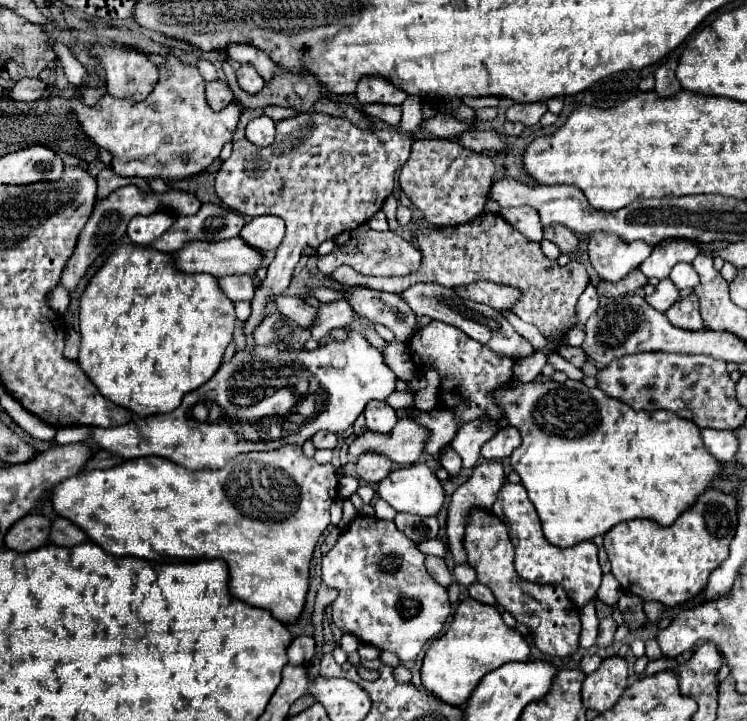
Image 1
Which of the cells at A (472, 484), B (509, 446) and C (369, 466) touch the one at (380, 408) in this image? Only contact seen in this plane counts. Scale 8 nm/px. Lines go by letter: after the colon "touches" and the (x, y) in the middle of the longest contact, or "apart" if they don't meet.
A: apart
B: apart
C: apart

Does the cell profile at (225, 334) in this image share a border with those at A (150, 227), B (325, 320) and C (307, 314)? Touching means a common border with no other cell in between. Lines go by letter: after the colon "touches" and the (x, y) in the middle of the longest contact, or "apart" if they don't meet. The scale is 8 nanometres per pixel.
A: touches (141, 245)
B: apart
C: apart

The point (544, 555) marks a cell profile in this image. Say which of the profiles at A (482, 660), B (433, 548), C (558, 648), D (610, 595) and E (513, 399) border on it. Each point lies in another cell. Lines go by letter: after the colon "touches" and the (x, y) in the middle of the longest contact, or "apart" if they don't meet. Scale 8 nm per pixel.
A: apart
B: apart
C: touches (516, 569)
D: touches (598, 587)
E: touches (541, 526)

